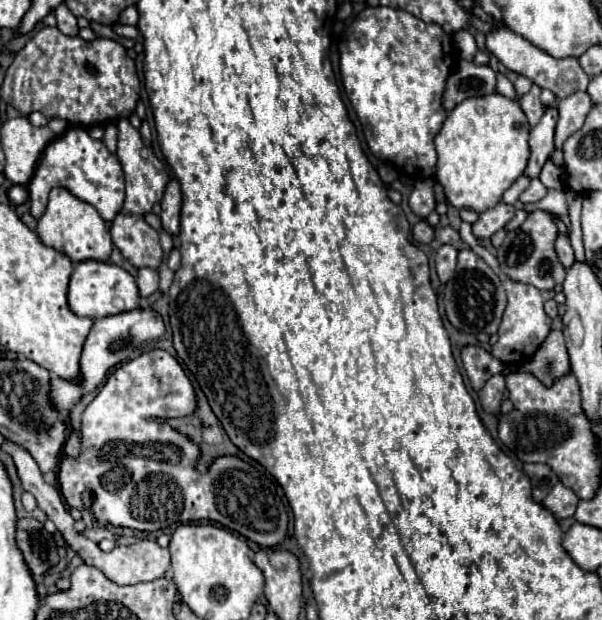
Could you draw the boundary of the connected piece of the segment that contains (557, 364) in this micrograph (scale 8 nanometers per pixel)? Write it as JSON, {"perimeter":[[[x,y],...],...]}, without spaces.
{"perimeter":[[[551,330],[543,344],[537,348],[533,358],[523,366],[545,384],[551,384],[555,378],[569,372],[569,358],[565,350],[565,340],[561,330]]]}

